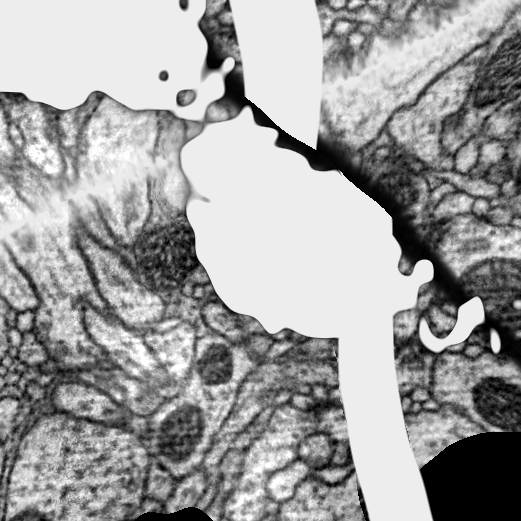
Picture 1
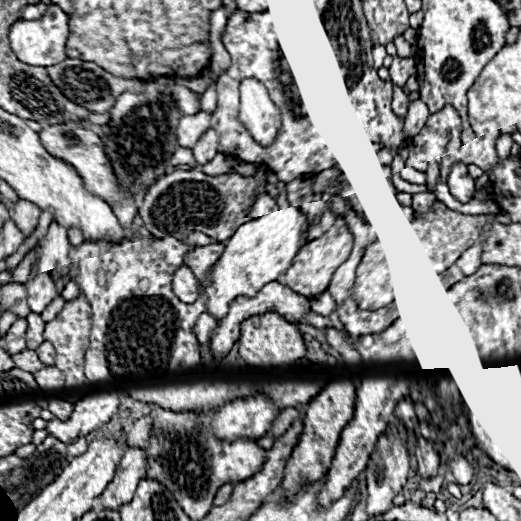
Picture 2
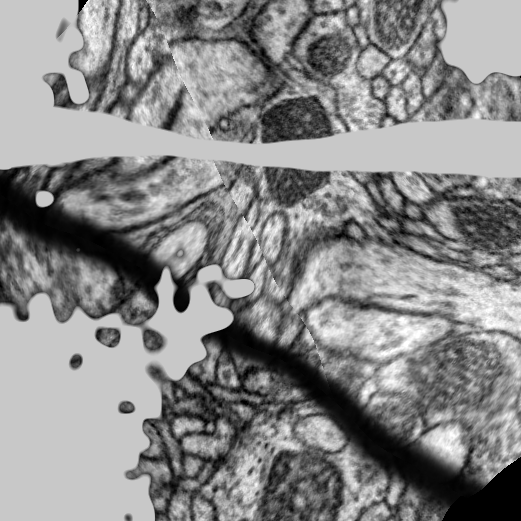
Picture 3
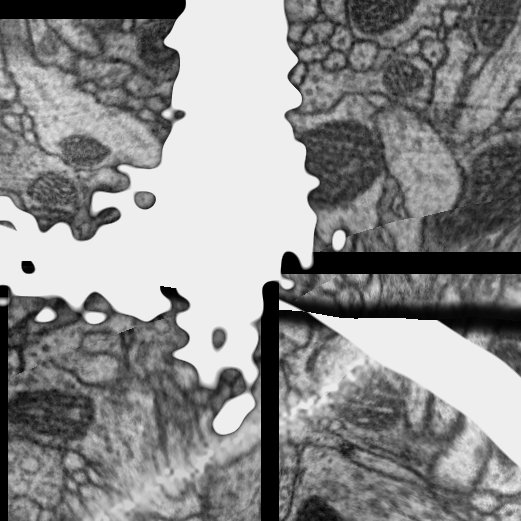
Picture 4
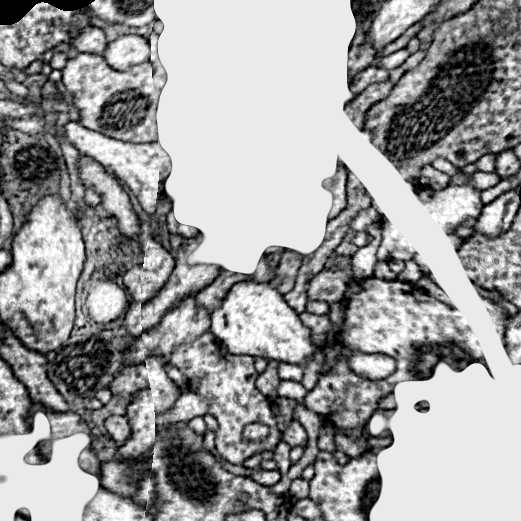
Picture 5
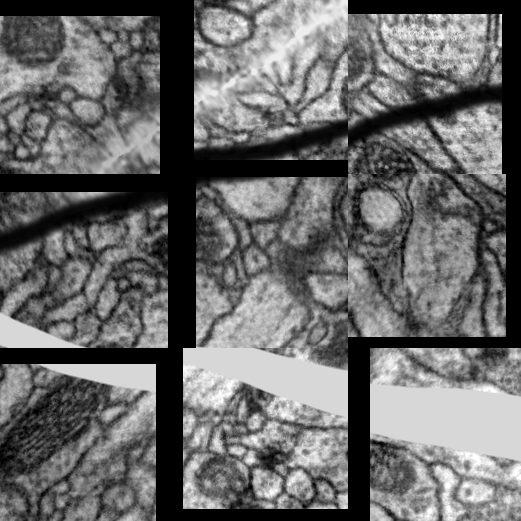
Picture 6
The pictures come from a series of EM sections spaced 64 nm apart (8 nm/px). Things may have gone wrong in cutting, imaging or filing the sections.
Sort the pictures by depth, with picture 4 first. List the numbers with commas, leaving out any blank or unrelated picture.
4, 2, 3, 1, 6, 5

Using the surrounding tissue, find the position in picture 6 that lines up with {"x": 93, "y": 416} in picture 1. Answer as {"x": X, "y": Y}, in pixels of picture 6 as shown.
{"x": 425, "y": 79}

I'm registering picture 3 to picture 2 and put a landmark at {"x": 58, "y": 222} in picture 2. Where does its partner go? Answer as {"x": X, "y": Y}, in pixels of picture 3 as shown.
{"x": 389, "y": 250}

